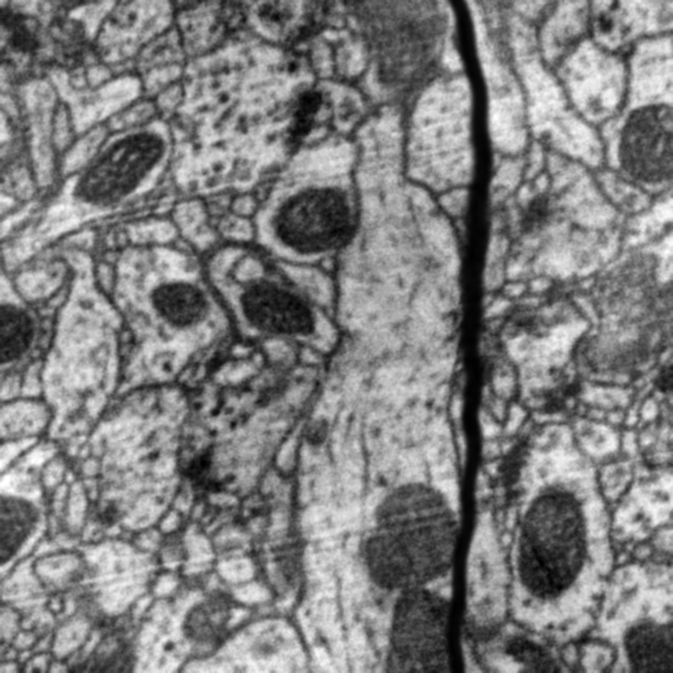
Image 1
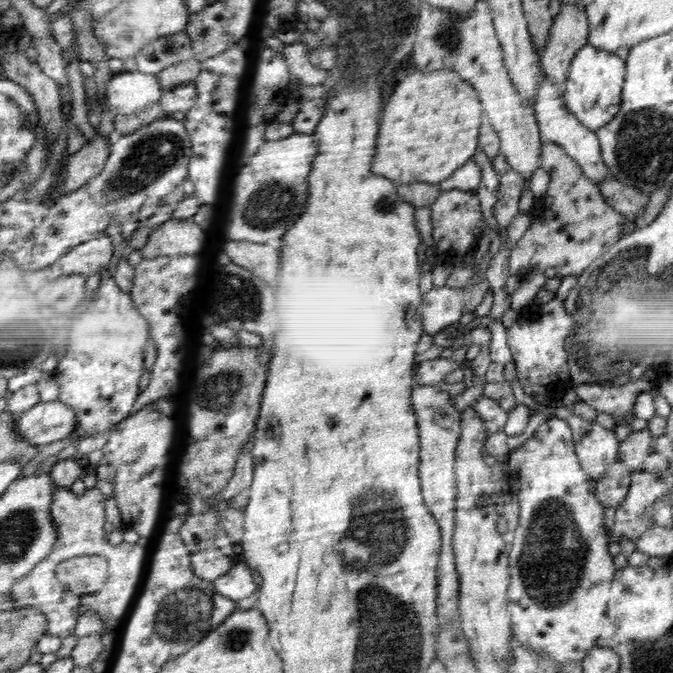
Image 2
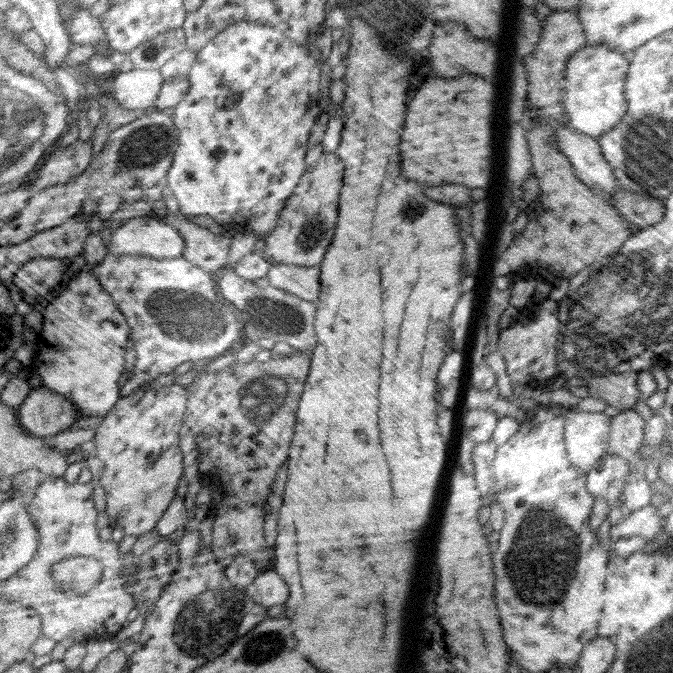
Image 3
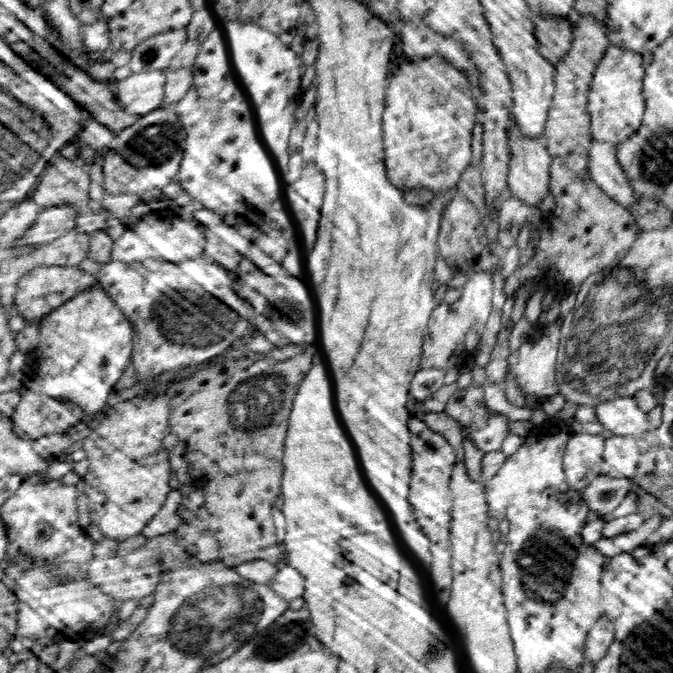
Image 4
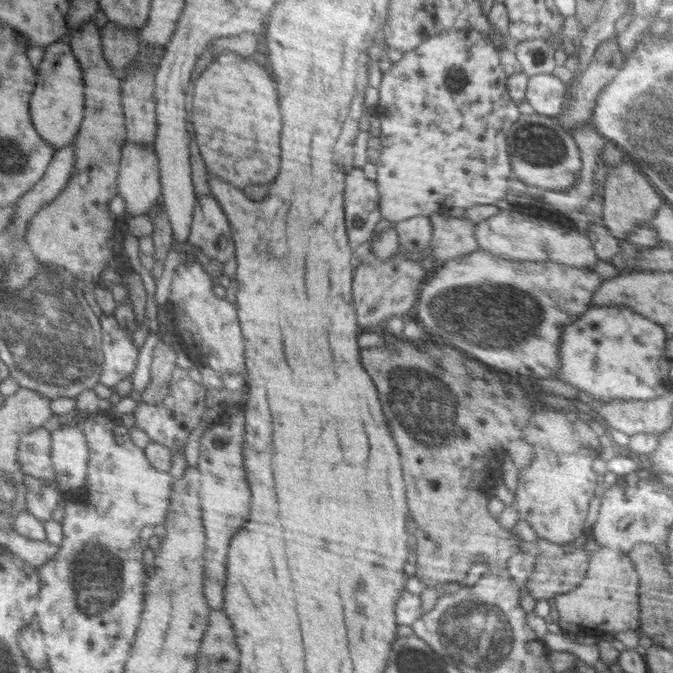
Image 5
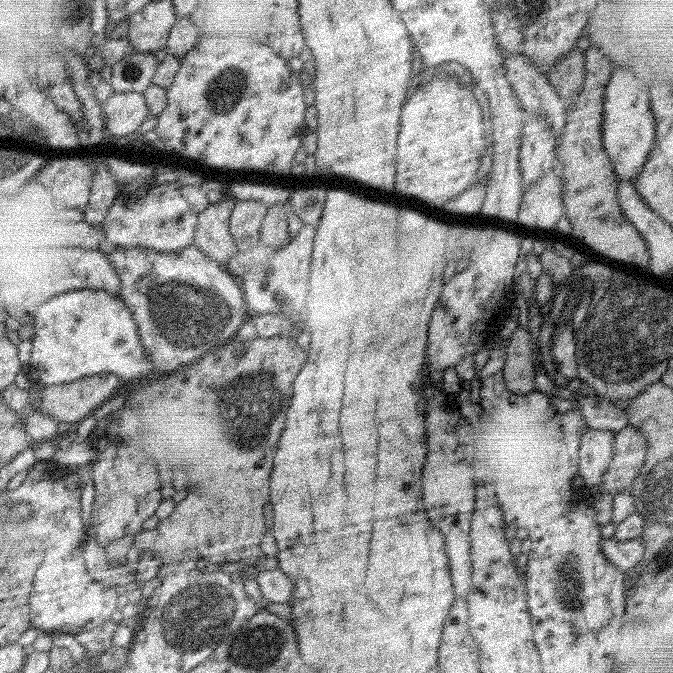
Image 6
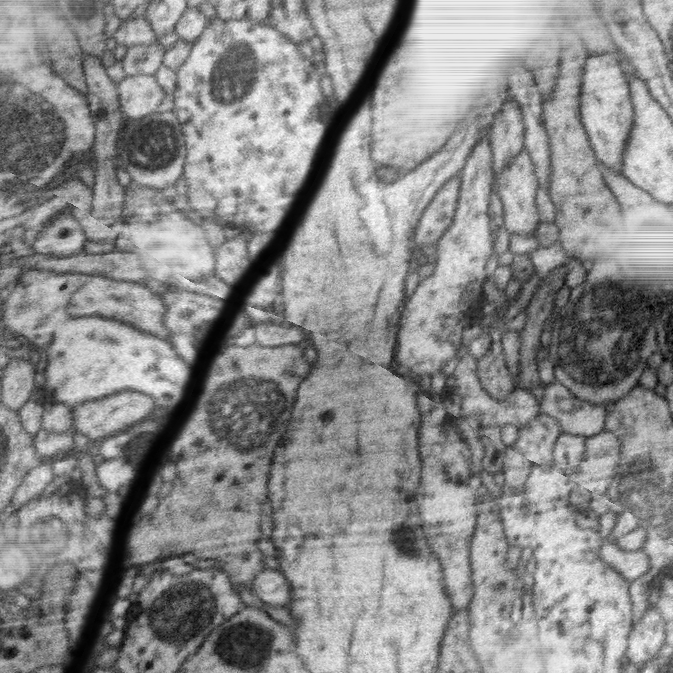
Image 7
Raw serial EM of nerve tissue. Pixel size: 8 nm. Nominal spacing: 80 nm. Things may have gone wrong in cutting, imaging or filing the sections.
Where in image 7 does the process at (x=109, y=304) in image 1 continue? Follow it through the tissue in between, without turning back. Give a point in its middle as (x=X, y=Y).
(x=96, y=356)

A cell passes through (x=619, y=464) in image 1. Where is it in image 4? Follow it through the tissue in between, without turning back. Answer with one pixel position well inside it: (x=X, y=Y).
(x=604, y=495)

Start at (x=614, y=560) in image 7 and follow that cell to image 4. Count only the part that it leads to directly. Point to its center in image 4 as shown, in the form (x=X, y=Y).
(x=618, y=545)

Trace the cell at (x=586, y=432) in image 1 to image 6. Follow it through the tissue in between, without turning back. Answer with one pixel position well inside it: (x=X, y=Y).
(x=597, y=449)

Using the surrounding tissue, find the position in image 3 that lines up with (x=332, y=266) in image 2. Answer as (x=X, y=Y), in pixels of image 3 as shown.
(x=368, y=283)

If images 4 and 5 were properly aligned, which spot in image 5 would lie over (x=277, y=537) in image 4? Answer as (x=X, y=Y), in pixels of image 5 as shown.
(x=419, y=556)

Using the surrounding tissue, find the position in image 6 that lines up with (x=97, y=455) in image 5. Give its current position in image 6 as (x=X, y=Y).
(x=573, y=452)

